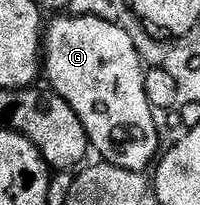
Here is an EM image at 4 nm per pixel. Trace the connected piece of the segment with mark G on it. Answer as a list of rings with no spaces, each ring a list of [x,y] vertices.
[[[72,16],[54,18],[57,19],[50,26],[48,23],[43,34],[43,74],[44,77],[49,77],[48,85],[53,93],[67,100],[67,104],[71,104],[75,116],[79,116],[87,132],[90,147],[96,153],[98,150],[108,165],[118,166],[124,170],[148,171],[148,166],[150,165],[150,169],[154,165],[162,149],[161,138],[157,135],[158,115],[149,102],[145,87],[147,70],[131,36],[116,22]]]

